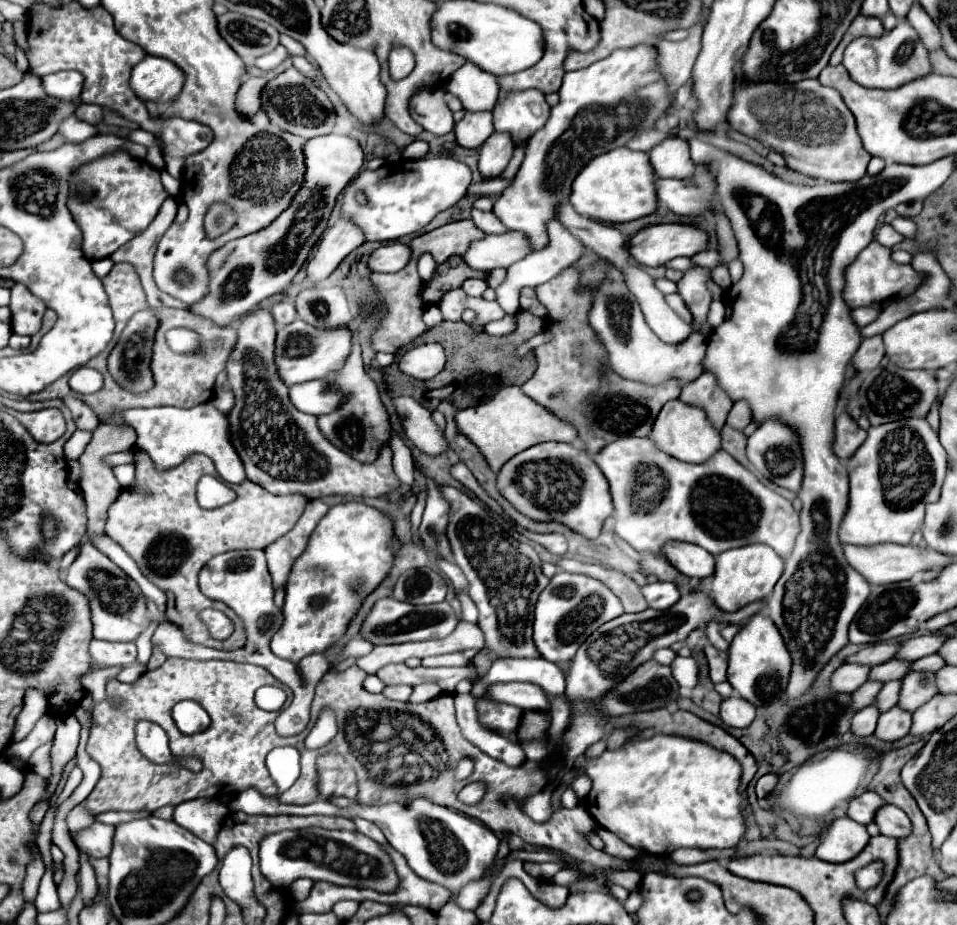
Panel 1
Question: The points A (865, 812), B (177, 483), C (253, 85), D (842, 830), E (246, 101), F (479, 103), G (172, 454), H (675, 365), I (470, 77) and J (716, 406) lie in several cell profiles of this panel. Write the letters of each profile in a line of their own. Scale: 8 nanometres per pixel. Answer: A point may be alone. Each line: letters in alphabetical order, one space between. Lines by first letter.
A
B
C E
D
F I
G
H
J

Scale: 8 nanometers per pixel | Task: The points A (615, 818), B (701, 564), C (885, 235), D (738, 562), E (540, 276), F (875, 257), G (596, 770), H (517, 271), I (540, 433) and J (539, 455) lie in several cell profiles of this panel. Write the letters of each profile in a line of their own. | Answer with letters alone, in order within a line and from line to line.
A G
B
C
D
E H
F
I
J

